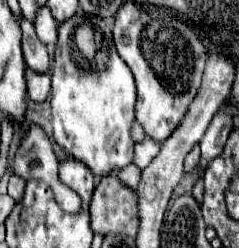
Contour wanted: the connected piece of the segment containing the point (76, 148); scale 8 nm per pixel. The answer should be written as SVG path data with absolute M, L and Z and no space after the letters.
M72 17L70 21L62 23L58 29L58 43L56 43L56 55L54 55L54 67L52 67L52 123L54 123L54 141L66 151L68 157L84 163L94 175L108 175L112 171L120 171L126 165L132 163L134 157L134 143L130 139L130 127L134 123L134 103L136 103L136 85L134 77L128 69L128 65L118 57L114 43L110 43L110 61L104 61L102 71L90 71L76 63L72 57L70 39L76 31L76 27L82 23L82 17Z

